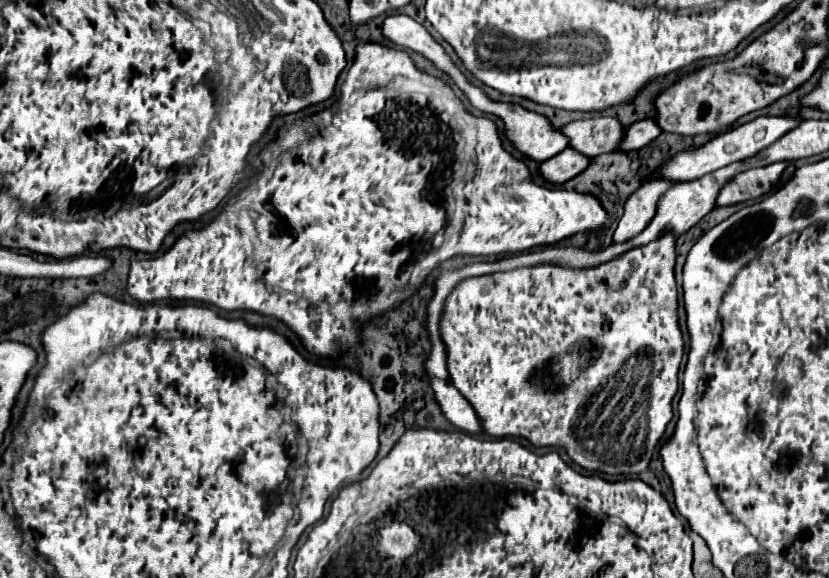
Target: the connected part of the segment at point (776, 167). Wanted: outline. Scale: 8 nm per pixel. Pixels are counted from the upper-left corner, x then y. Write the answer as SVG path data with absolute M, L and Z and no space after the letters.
M776 162L764 168L754 168L746 170L742 174L736 174L730 178L722 188L716 198L716 206L730 206L746 200L756 200L762 194L770 192L770 188L776 184L778 176L786 168L786 162Z

